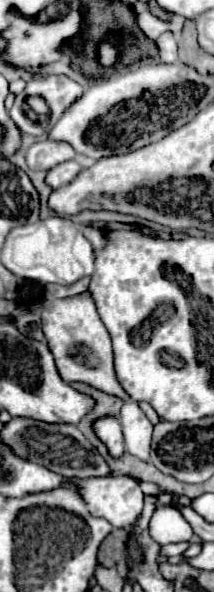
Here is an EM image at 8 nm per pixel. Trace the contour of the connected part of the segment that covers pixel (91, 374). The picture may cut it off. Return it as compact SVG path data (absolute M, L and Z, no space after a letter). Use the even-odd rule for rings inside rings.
M83 291L79 295L53 299L53 301L43 299L39 303L39 307L41 307L41 317L43 317L43 333L45 333L51 353L55 357L55 365L57 365L63 381L67 381L67 383L81 381L103 393L129 401L131 397L127 397L125 389L119 385L119 381L115 377L111 339L95 309L95 301L93 301L91 293Z

